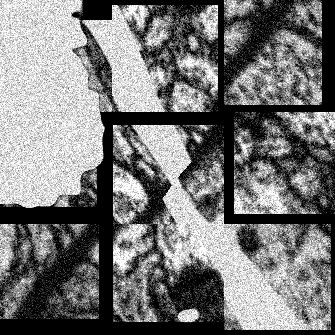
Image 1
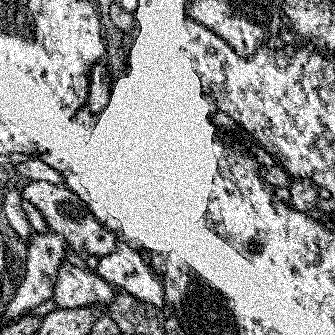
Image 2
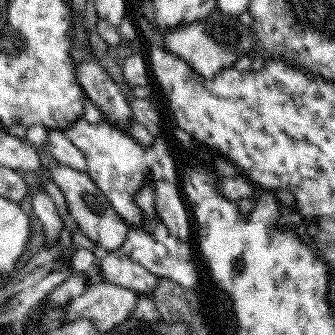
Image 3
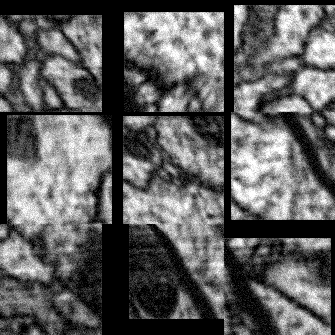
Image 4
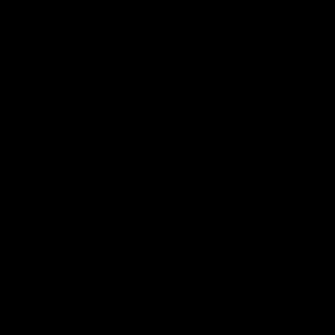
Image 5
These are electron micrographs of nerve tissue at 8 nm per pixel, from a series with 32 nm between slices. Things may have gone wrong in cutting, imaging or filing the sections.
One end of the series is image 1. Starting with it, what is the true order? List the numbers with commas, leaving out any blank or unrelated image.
1, 3, 2, 4

